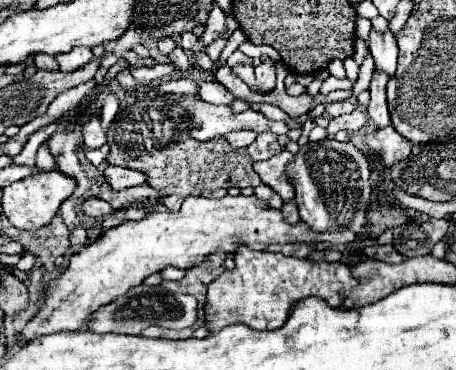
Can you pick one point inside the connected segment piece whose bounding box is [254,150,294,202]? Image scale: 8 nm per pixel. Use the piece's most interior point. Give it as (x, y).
(272, 171)

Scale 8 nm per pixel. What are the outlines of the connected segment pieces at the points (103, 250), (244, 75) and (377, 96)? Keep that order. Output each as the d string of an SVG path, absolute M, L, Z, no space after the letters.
M188 196L178 212L150 212L142 220L130 220L106 230L98 240L82 246L68 262L68 268L46 286L44 306L16 336L22 346L36 336L54 334L62 330L82 330L90 316L104 304L126 294L150 274L162 272L168 266L190 268L218 250L230 254L246 244L252 250L266 250L270 244L290 242L354 242L356 234L350 230L314 232L306 222L288 224L280 210L266 206L256 196L226 196L220 200L206 196Z
M234 66L232 70L234 70L236 76L240 76L250 86L252 92L260 92L260 86L258 86L258 82L254 78L254 66L238 66L238 68Z
M374 68L372 82L370 82L370 104L368 104L368 116L372 118L376 128L384 128L390 124L388 104L386 104L386 82L390 80L388 74L382 74L382 70Z

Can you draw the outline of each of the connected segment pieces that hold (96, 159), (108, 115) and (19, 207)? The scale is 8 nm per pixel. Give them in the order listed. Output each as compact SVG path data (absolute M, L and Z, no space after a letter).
M104 144L104 146L100 146L100 148L94 148L94 150L86 150L84 154L86 154L86 158L94 164L94 166L100 166L100 164L104 164L104 160L106 160L106 154L110 152L110 148Z
M108 92L108 94L104 96L104 100L102 100L102 128L104 128L104 130L108 130L110 122L114 120L114 116L116 116L116 112L118 112L118 106L120 106L118 96L116 96L114 92Z
M50 170L50 172L38 172L30 178L24 178L20 182L14 182L10 186L4 188L4 196L2 196L2 212L6 214L6 218L18 228L18 230L38 230L42 226L46 226L58 212L60 204L72 196L76 188L74 178L58 172L58 170Z

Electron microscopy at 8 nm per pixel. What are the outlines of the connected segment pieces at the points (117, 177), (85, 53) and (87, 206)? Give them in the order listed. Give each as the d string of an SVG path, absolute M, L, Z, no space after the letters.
M106 166L104 178L112 186L112 190L124 190L124 188L140 186L146 182L146 176L142 172L130 170L130 168L118 168L118 166Z
M78 46L78 48L74 48L74 50L66 52L66 54L56 54L54 58L56 58L58 68L60 68L62 72L74 72L74 70L78 70L80 66L84 66L86 62L90 62L92 50L86 48L86 46Z
M88 198L80 204L80 210L90 216L90 218L96 218L96 216L108 216L112 212L110 204L104 202L104 200L98 200L98 198Z

